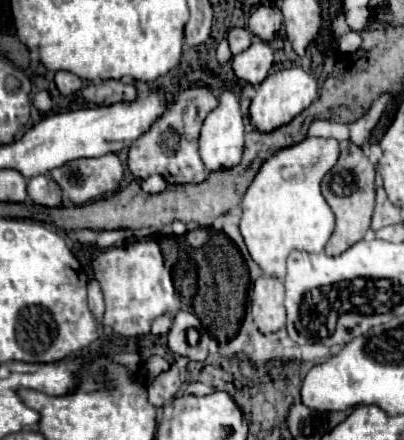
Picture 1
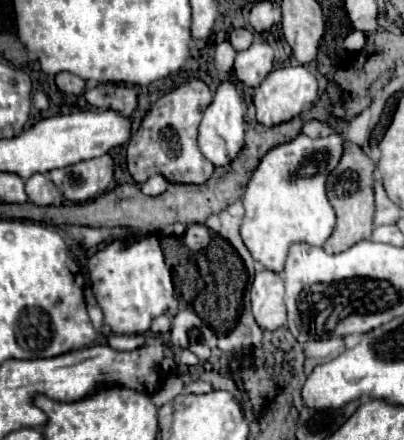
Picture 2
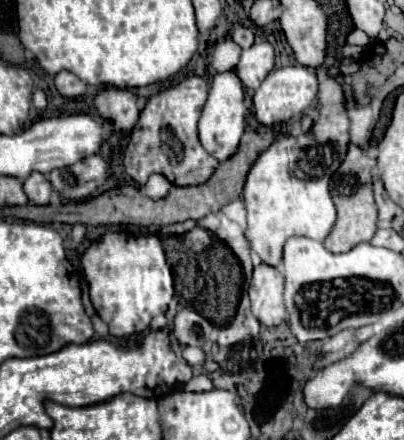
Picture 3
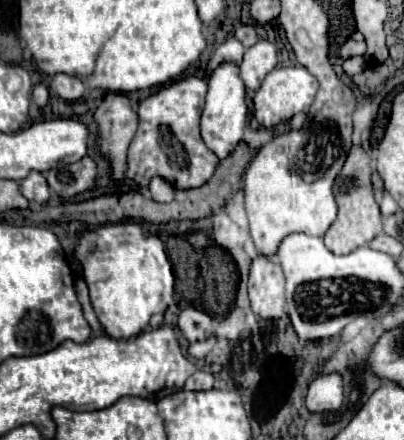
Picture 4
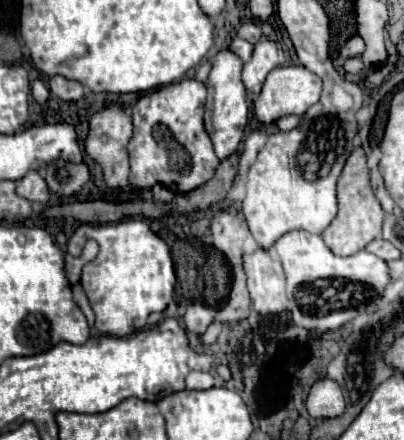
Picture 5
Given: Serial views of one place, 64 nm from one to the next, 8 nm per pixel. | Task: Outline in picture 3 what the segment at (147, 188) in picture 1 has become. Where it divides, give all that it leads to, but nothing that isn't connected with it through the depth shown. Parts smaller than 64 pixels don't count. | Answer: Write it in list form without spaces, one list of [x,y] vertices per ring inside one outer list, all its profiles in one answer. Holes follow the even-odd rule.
[[[152,174],[150,180],[148,180],[146,186],[144,186],[144,194],[146,194],[148,198],[152,198],[152,200],[162,200],[162,198],[168,196],[170,186],[172,186],[172,184],[170,184],[164,176]]]

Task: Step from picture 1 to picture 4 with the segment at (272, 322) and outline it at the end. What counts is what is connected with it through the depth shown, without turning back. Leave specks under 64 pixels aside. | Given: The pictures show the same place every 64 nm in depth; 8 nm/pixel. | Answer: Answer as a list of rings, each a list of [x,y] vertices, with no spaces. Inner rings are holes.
[[[258,254],[250,262],[248,294],[252,310],[262,318],[280,318],[284,314],[284,274],[280,262]]]

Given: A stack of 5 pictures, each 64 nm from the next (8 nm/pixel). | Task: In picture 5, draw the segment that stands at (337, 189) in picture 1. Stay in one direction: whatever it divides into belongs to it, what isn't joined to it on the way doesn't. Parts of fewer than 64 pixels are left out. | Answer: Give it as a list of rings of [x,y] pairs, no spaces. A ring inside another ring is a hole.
[[[356,148],[350,154],[350,158],[346,160],[346,166],[338,178],[338,216],[322,232],[322,238],[336,256],[352,256],[352,254],[364,250],[364,246],[368,242],[378,238],[378,234],[382,232],[382,224],[384,224],[384,210],[378,204],[378,200],[370,188],[364,150]]]

